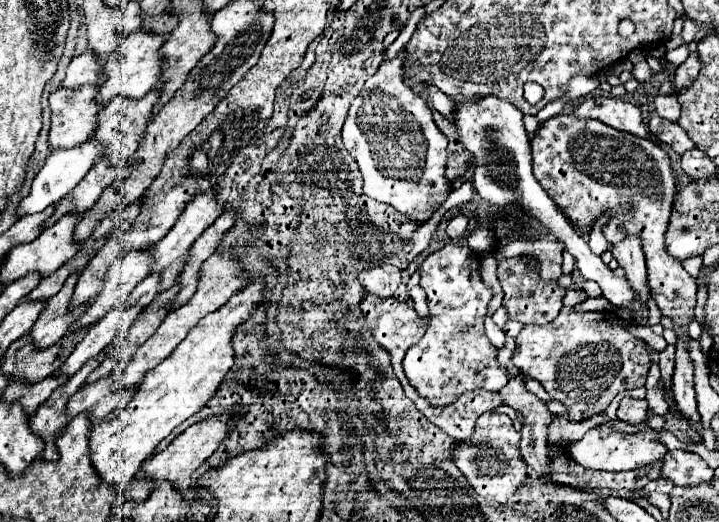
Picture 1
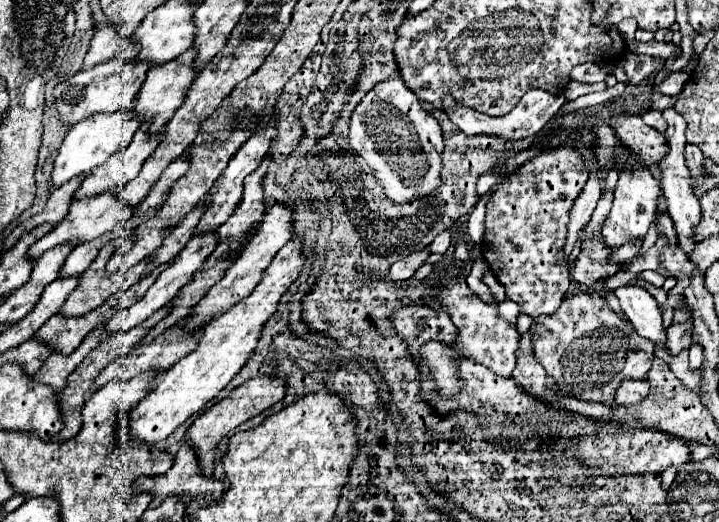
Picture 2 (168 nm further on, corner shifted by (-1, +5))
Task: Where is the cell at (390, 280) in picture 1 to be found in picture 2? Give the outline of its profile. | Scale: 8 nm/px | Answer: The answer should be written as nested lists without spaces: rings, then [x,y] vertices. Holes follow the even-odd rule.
[[[424,247],[424,249],[420,249],[420,251],[414,251],[414,253],[402,257],[400,261],[396,261],[396,263],[392,265],[388,277],[390,277],[392,281],[410,279],[410,277],[426,263],[428,257],[430,257],[430,247]]]

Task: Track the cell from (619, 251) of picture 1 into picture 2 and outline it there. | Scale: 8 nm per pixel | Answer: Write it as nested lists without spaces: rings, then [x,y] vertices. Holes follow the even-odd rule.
[[[636,163],[634,167],[626,165],[620,171],[620,179],[614,189],[614,203],[612,203],[612,209],[604,221],[602,235],[604,235],[606,243],[610,247],[618,249],[624,243],[632,241],[634,237],[644,237],[650,223],[654,221],[658,195],[660,195],[660,181],[654,179],[654,175],[650,173],[650,169],[646,165],[642,165],[642,163]]]

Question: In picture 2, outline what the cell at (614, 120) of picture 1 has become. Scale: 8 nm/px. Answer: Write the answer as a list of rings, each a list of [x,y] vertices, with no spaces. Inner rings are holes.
[[[640,115],[612,117],[610,127],[616,129],[622,145],[636,153],[646,167],[660,165],[660,161],[666,157],[668,143],[664,133],[648,127]]]

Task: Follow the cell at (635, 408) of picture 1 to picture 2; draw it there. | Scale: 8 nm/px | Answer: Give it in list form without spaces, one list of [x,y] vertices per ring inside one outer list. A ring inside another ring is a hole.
[[[624,379],[616,389],[616,405],[632,405],[648,395],[648,379]]]

